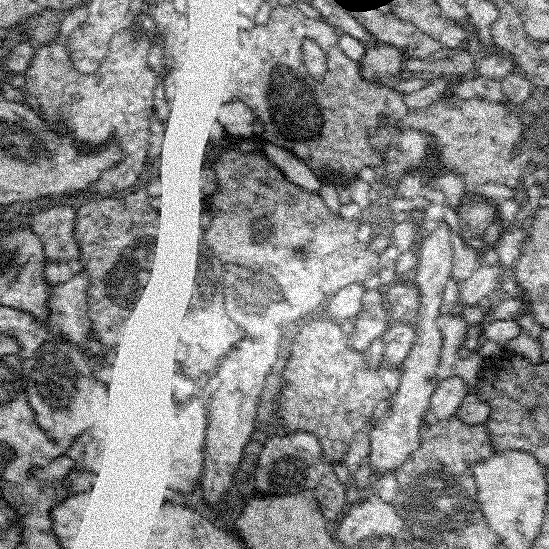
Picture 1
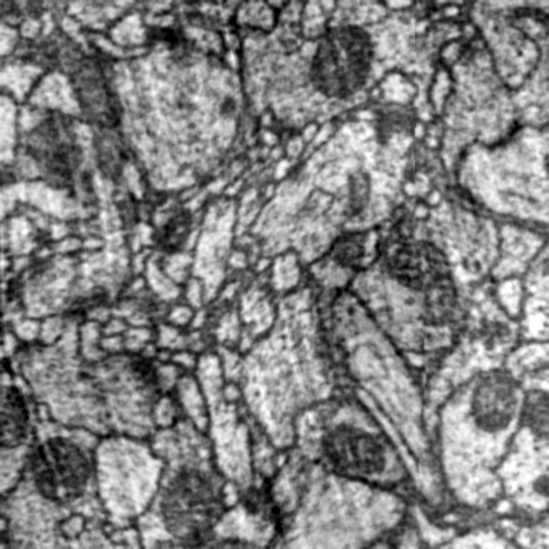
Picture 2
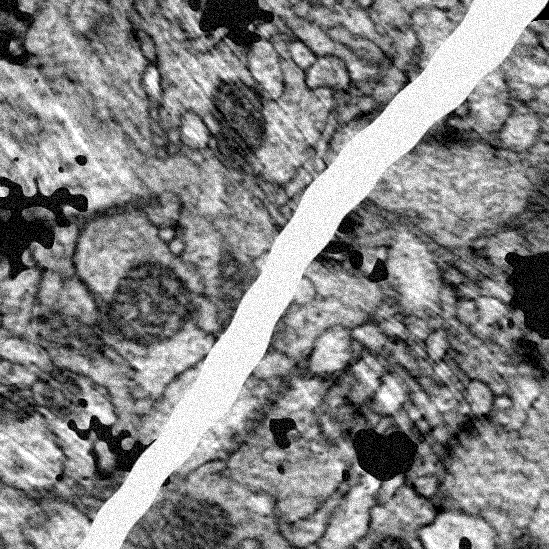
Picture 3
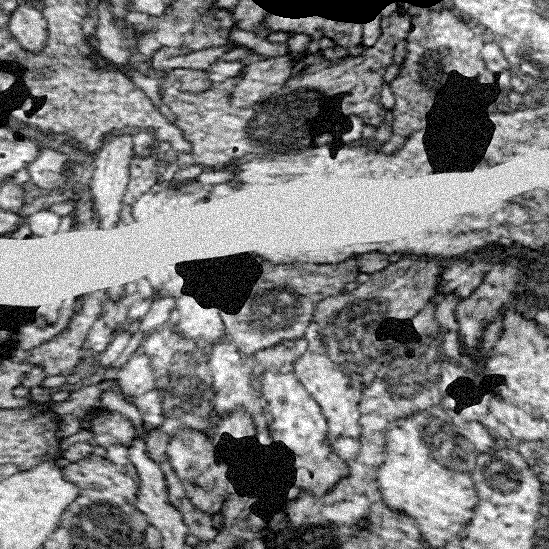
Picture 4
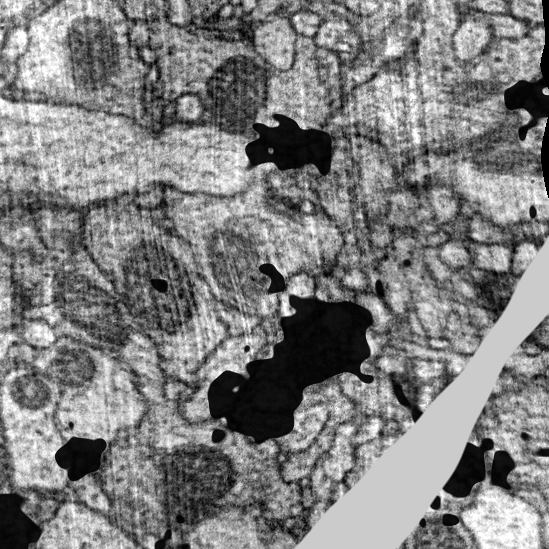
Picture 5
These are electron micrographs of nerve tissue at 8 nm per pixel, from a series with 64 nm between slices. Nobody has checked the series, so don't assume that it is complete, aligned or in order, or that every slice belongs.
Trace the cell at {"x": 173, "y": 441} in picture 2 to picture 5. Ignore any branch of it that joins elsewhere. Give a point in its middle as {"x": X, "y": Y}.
{"x": 441, "y": 547}

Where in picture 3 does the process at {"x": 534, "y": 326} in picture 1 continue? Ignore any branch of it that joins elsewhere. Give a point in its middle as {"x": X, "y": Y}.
{"x": 498, "y": 385}

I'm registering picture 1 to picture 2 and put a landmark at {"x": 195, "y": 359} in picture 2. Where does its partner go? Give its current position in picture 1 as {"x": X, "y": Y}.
{"x": 438, "y": 362}

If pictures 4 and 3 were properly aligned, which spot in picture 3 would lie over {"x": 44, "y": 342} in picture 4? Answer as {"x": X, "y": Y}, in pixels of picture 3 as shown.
{"x": 493, "y": 341}

